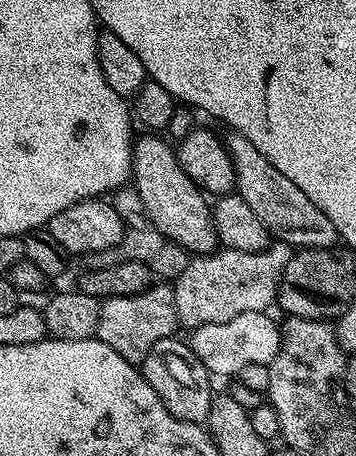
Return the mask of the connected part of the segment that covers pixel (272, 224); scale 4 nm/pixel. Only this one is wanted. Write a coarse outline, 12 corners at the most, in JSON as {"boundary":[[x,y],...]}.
{"boundary":[[239,133],[236,194],[274,240],[332,248],[331,217]]}

